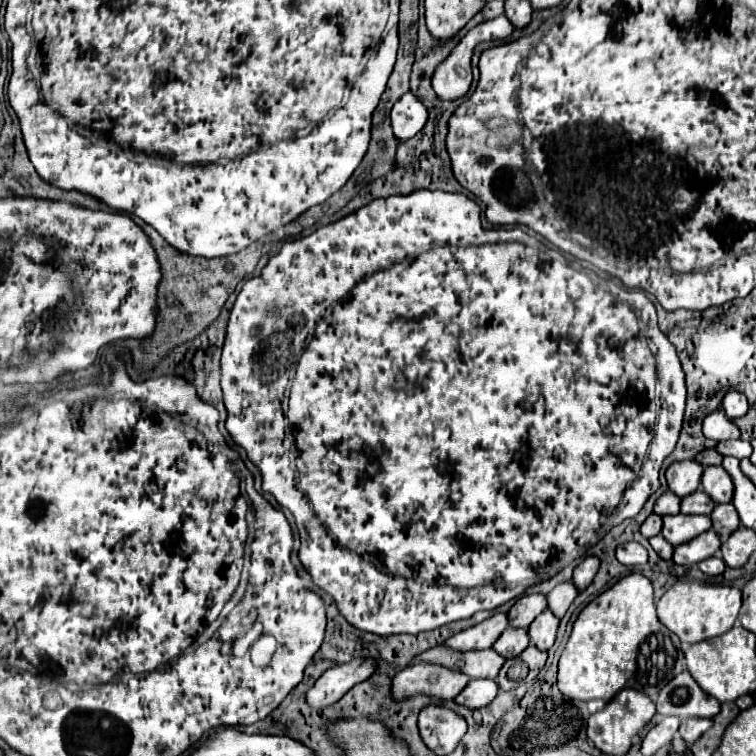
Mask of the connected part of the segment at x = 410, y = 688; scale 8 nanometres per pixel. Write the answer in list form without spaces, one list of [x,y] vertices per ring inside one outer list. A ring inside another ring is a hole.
[[[415,663],[395,675],[395,699],[415,693],[455,699],[469,681],[467,675],[437,663]]]

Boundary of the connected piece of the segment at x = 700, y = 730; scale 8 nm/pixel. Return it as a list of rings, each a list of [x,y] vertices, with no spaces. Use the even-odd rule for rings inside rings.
[[[687,717],[681,721],[679,733],[687,741],[687,745],[693,745],[709,727],[713,725],[711,719],[699,719],[699,717]]]

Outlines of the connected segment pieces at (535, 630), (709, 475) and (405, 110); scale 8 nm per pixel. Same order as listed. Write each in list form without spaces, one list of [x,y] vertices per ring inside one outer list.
[[[545,609],[533,623],[531,623],[531,629],[529,631],[529,637],[531,641],[539,647],[539,649],[549,649],[553,643],[555,643],[555,637],[557,637],[557,629],[559,629],[559,621],[549,609]]]
[[[705,467],[701,487],[715,503],[731,503],[733,499],[733,479],[723,467]]]
[[[409,91],[391,109],[393,133],[399,141],[415,137],[427,123],[427,107]]]

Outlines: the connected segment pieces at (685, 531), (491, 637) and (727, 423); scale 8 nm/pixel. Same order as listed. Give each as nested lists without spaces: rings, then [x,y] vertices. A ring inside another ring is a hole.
[[[679,513],[673,517],[671,515],[663,517],[661,535],[673,545],[683,545],[709,529],[711,529],[709,515],[683,515],[683,513]]]
[[[495,613],[493,617],[481,621],[479,625],[455,633],[451,639],[445,641],[445,645],[459,651],[491,649],[493,643],[499,639],[499,635],[507,629],[507,625],[509,625],[507,613]]]
[[[719,407],[717,411],[709,413],[703,419],[703,435],[713,441],[725,441],[725,439],[739,439],[741,431],[731,419],[727,419],[725,411]],[[725,435],[733,435],[733,437],[725,437]]]

